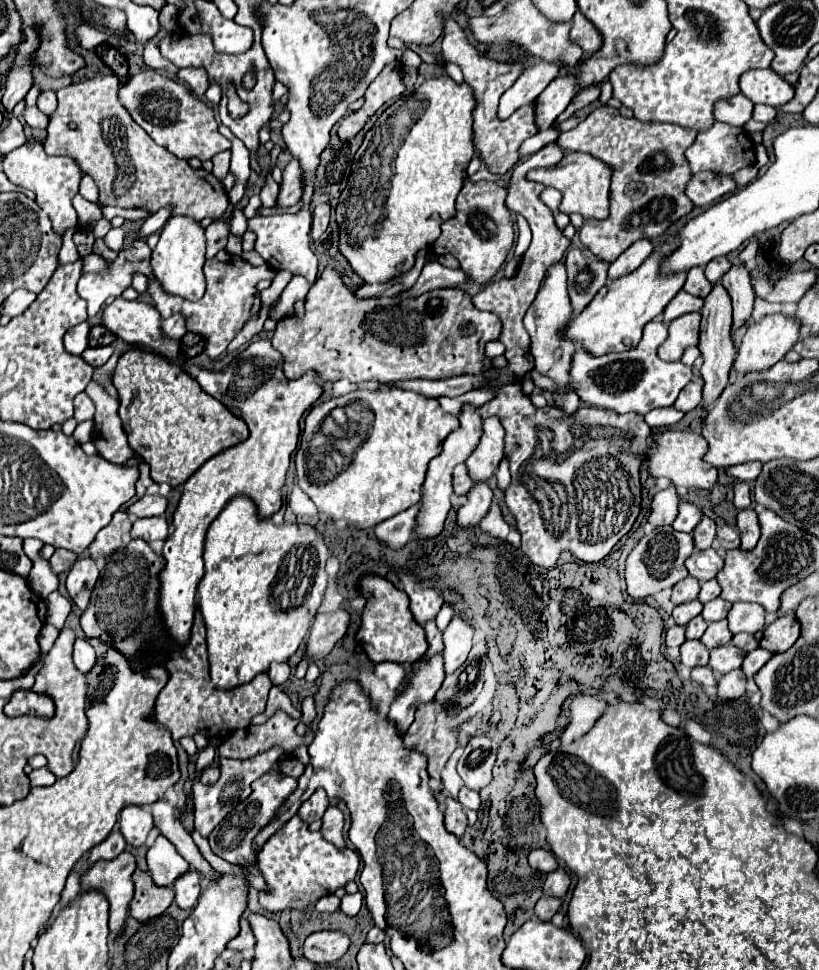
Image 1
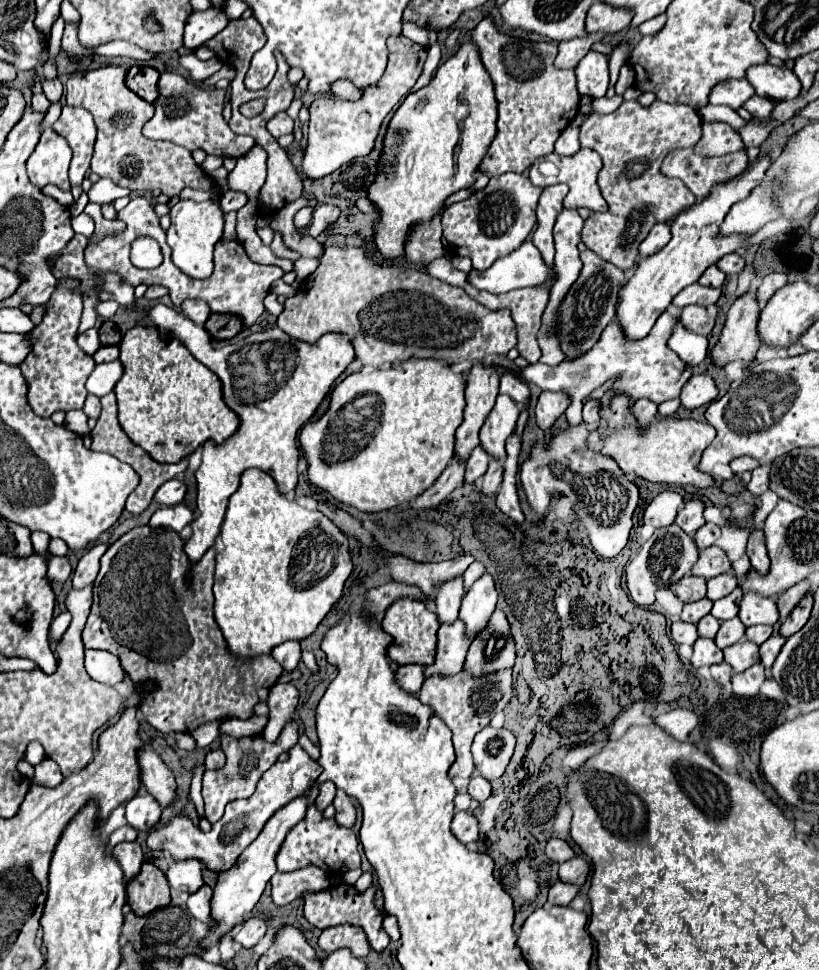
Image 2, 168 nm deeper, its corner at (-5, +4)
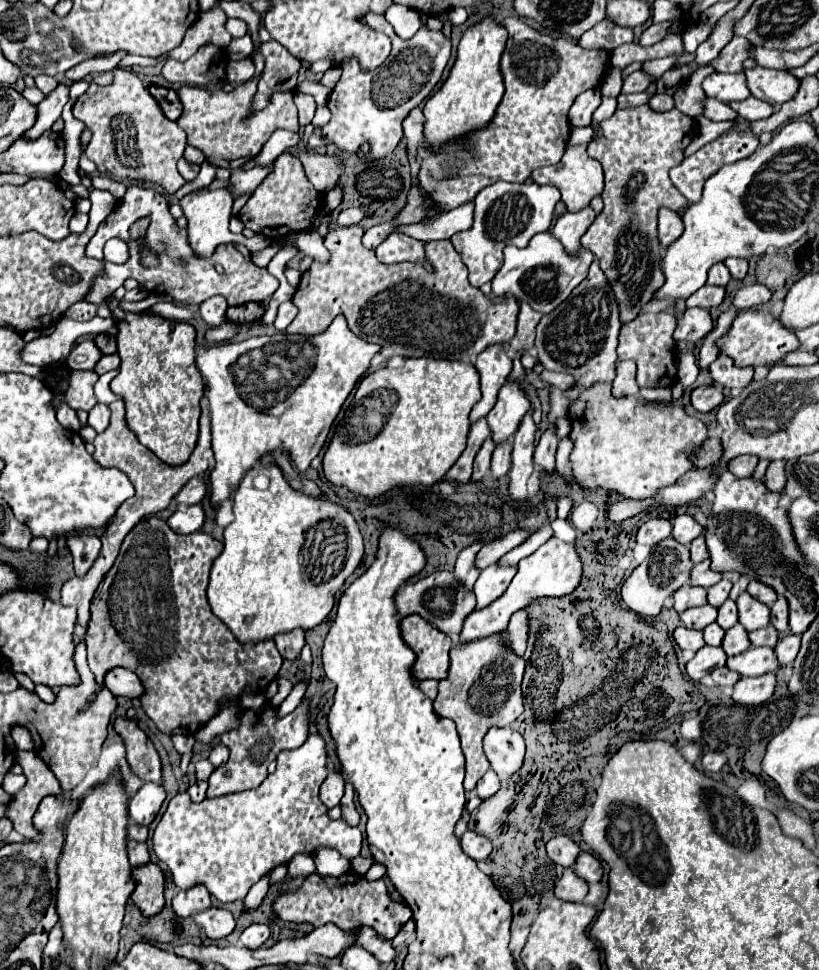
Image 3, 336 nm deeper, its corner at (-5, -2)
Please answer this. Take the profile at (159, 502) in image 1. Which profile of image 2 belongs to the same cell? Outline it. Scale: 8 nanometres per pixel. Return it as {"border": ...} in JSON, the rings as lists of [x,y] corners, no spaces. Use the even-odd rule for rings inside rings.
{"border":[[[168,480],[168,482],[164,482],[160,488],[158,488],[158,492],[156,492],[156,496],[154,496],[154,500],[156,502],[160,502],[160,504],[176,504],[176,502],[182,502],[184,500],[184,494],[186,494],[186,484],[182,482],[182,480]]]}

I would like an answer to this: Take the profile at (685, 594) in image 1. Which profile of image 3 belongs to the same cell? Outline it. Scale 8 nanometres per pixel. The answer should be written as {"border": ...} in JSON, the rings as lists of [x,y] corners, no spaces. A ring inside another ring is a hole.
{"border":[[[684,584],[682,588],[678,588],[674,592],[672,598],[674,598],[674,610],[680,614],[680,612],[684,612],[688,608],[704,606],[706,604],[706,588]]]}

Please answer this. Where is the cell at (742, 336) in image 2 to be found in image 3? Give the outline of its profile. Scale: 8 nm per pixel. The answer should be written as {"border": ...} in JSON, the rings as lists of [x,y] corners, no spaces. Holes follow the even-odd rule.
{"border":[[[718,354],[718,358],[710,364],[710,376],[722,388],[744,388],[748,382],[752,382],[754,368],[734,366],[732,358]]]}

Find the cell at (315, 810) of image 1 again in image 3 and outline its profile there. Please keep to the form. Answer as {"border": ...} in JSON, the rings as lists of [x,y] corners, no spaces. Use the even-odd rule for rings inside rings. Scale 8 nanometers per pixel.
{"border":[[[338,772],[328,774],[328,778],[320,786],[320,800],[324,802],[324,806],[326,808],[338,806],[342,794],[344,794],[344,780],[342,780],[342,776]]]}

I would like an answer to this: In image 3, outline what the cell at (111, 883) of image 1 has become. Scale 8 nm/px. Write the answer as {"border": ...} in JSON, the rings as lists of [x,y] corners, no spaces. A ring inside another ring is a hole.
{"border":[[[130,840],[128,842],[128,860],[130,860],[130,866],[136,868],[136,866],[144,866],[144,862],[150,862],[148,858],[148,846],[142,842],[134,842]]]}

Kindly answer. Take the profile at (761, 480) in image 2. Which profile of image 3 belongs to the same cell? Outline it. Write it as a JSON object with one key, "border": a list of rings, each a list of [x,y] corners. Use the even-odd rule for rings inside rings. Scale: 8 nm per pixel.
{"border":[[[774,460],[768,464],[766,474],[764,474],[764,484],[770,492],[782,492],[784,484],[786,484],[786,476],[784,476],[784,460]]]}

